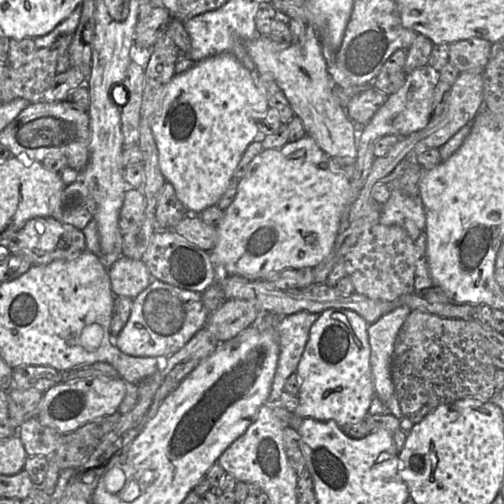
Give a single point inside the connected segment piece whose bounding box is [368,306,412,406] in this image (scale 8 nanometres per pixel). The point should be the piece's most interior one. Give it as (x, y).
(382, 334)

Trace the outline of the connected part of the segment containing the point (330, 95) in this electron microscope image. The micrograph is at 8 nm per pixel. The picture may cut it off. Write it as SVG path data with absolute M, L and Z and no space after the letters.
M306 26L303 46L281 46L268 36L246 43L247 53L257 75L269 76L283 91L294 115L303 123L307 135L311 136L319 148L330 157L357 157L358 127L346 114L333 92L327 63L322 53L321 41L315 30Z

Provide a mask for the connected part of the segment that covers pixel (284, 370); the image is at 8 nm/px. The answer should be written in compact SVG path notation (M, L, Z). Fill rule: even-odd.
M300 311L281 316L276 327L280 352L271 391L265 404L280 399L288 377L296 373L299 361L308 341L310 329L320 314Z

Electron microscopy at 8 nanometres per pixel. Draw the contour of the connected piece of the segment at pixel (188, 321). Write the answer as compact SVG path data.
M153 280L133 298L131 315L115 338L119 350L130 356L164 360L184 347L206 324L210 312L202 301L202 293Z

